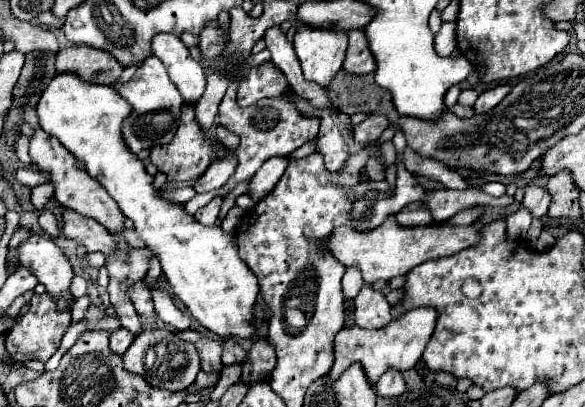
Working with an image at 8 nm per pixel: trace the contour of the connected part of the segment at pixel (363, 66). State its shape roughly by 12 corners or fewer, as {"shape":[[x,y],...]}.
{"shape":[[349,31],[343,69],[357,75],[375,71],[375,57],[363,31]]}

